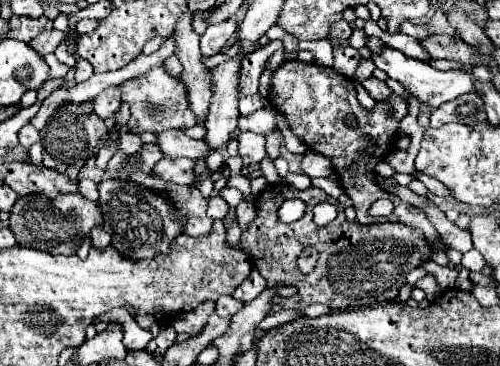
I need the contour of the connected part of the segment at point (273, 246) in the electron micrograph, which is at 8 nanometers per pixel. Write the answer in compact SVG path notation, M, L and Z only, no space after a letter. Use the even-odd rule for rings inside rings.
M284 184L266 186L266 190L256 198L256 214L256 222L242 234L240 248L250 254L254 268L268 280L268 288L278 284L292 284L298 288L296 298L276 300L276 304L290 310L302 310L310 304L324 304L334 310L386 304L398 296L398 290L406 282L406 274L428 260L430 250L446 250L442 242L428 244L420 230L404 224L350 222L346 220L340 202L314 186L308 190L292 190ZM288 198L300 198L306 202L306 214L292 224L284 224L278 218L278 208ZM320 202L330 202L338 208L338 216L328 226L316 226L312 220L312 210ZM304 248L318 250L318 262L310 274L302 274L296 264Z

